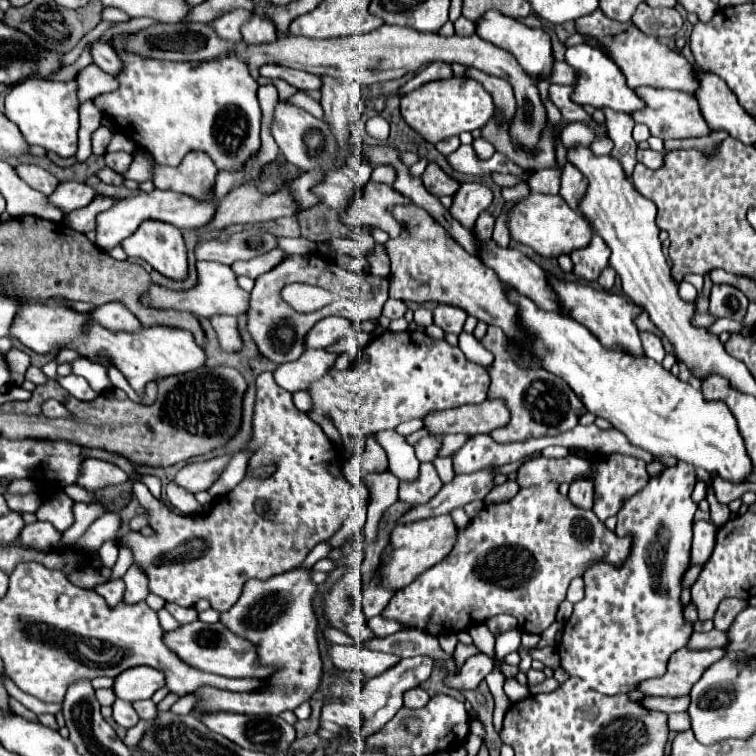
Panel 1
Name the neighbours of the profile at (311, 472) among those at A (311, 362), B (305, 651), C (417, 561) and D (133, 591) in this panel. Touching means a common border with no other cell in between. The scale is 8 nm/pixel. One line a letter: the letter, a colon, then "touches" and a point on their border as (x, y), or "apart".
A: touches (279, 384)
B: touches (258, 580)
C: apart
D: touches (144, 574)

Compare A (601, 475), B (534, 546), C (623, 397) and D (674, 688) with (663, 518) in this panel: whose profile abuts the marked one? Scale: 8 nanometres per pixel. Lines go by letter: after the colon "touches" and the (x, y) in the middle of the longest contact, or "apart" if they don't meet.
A: touches (632, 495)
B: touches (612, 563)
C: touches (686, 464)
D: touches (666, 669)

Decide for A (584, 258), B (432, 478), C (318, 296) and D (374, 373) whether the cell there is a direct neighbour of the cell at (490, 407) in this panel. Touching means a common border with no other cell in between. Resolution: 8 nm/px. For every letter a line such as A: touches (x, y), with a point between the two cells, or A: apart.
A: apart
B: apart
C: apart
D: touches (456, 406)

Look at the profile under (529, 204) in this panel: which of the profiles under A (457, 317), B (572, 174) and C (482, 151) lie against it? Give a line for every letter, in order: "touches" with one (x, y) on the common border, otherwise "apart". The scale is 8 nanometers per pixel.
A: apart
B: touches (566, 202)
C: apart

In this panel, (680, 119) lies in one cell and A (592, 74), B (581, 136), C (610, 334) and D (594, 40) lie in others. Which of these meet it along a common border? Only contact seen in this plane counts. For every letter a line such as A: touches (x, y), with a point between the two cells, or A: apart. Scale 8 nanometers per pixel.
A: touches (640, 100)
B: apart
C: apart
D: touches (663, 88)

